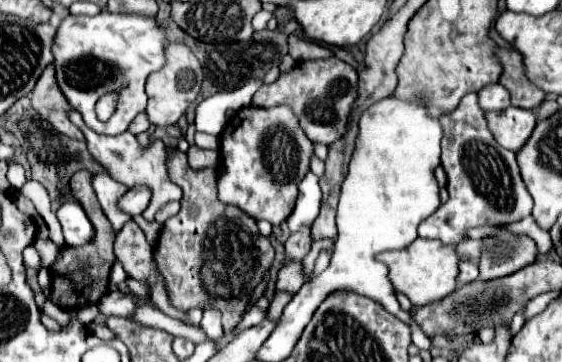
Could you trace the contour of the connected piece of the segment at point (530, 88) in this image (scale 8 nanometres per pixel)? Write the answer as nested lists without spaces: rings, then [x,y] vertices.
[[[497,48],[495,56],[499,58],[503,68],[499,82],[509,90],[511,104],[517,108],[529,108],[529,110],[539,106],[545,100],[545,92],[527,80],[523,72],[521,56],[509,48]]]

